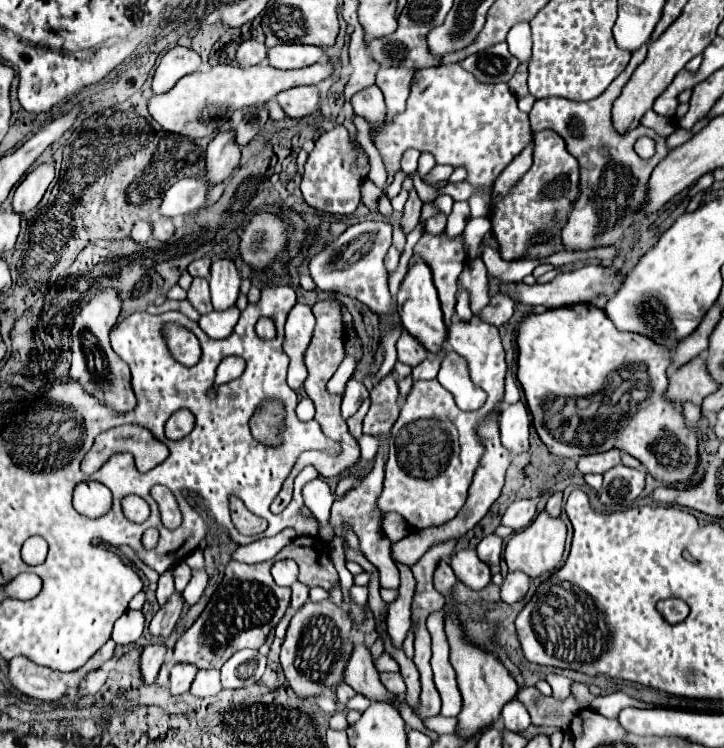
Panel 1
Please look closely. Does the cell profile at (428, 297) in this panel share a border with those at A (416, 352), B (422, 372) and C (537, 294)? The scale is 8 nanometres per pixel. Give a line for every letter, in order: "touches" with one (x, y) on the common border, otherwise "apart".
A: touches (417, 339)
B: touches (438, 350)
C: apart

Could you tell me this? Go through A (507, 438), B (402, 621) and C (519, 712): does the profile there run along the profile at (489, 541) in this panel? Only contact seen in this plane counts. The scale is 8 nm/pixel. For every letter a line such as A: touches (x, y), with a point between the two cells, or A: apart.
A: apart
B: apart
C: apart

